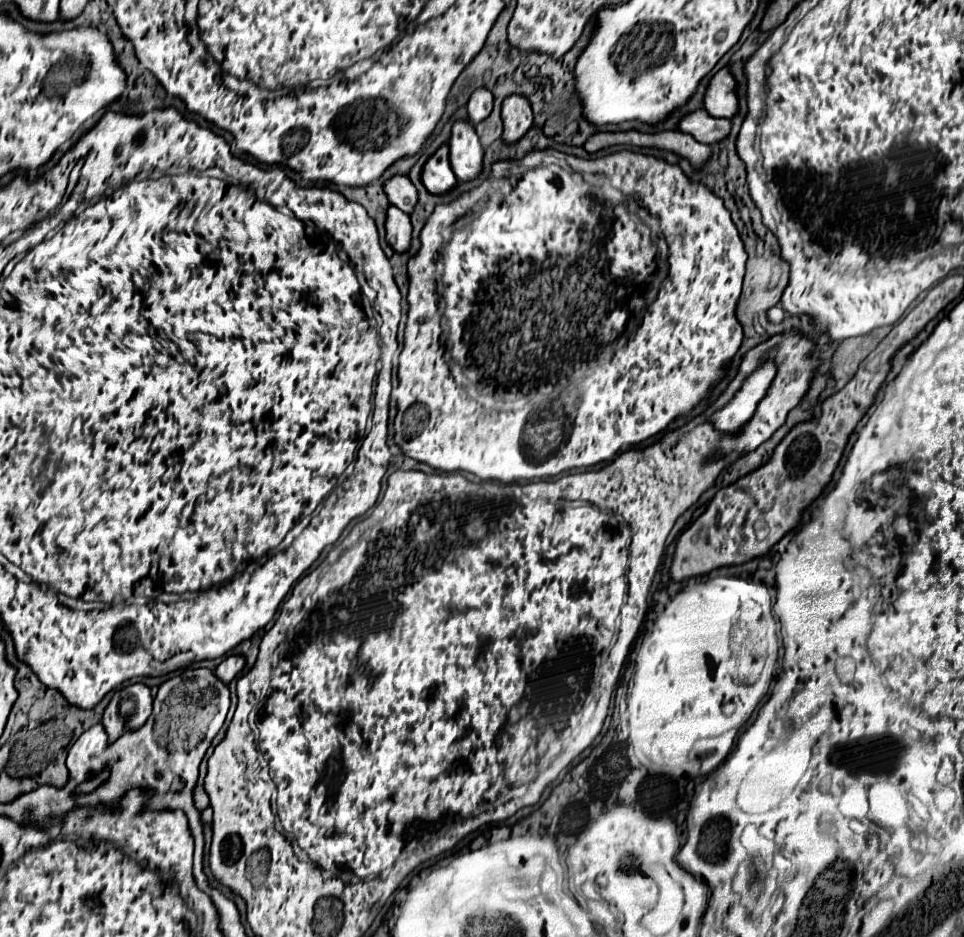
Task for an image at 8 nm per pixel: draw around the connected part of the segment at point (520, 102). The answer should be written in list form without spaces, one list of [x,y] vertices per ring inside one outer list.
[[[522,95],[506,97],[502,105],[502,121],[504,121],[502,139],[506,141],[506,145],[520,141],[532,127],[532,109],[528,99]]]

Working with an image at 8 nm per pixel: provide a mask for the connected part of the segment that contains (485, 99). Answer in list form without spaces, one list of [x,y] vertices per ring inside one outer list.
[[[480,87],[480,89],[474,91],[474,95],[470,97],[468,117],[470,117],[470,121],[476,125],[476,123],[484,121],[490,113],[492,113],[492,93],[490,93],[488,89]]]

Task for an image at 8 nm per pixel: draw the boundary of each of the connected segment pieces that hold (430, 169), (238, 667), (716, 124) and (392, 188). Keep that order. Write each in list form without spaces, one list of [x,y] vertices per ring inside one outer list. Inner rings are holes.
[[[442,145],[428,159],[428,163],[424,165],[424,171],[422,171],[422,183],[434,195],[448,193],[450,189],[454,189],[458,185],[458,179],[448,161],[448,145]]]
[[[230,655],[216,667],[216,675],[218,679],[222,679],[222,683],[230,683],[242,669],[244,669],[244,657]]]
[[[704,109],[690,113],[680,121],[680,131],[692,135],[696,141],[704,145],[714,145],[716,141],[726,139],[730,135],[732,123],[728,119],[716,119],[708,115]]]
[[[396,175],[392,177],[386,185],[384,185],[384,191],[390,199],[392,205],[400,207],[400,211],[404,211],[406,215],[410,215],[418,203],[418,191],[416,187],[410,183],[408,177],[404,175]]]

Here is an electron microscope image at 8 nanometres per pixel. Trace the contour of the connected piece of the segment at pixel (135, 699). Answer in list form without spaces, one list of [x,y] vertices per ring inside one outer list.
[[[136,683],[116,691],[102,719],[104,729],[108,733],[108,743],[114,743],[128,729],[142,727],[150,715],[152,715],[152,697],[146,685]]]

